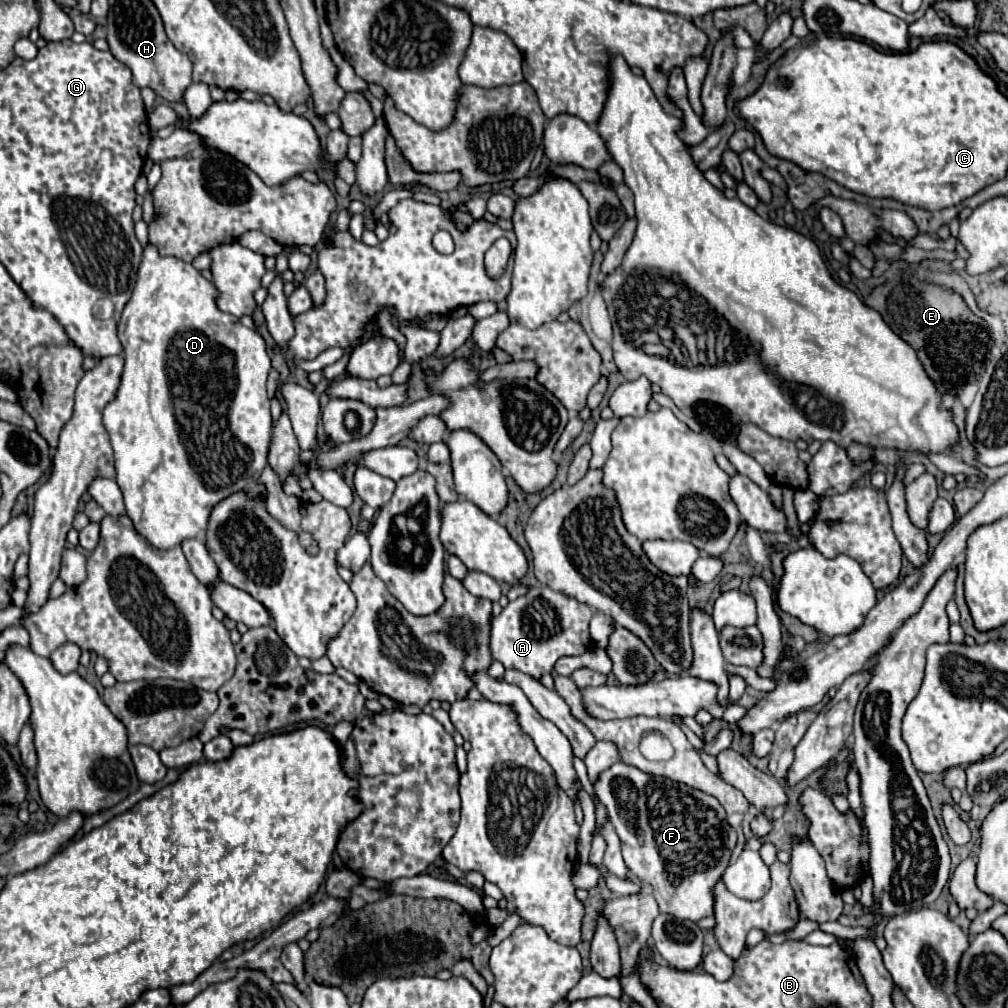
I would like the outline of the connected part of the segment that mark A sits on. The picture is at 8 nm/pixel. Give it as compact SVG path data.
M537 585L537 587L531 587L523 597L509 601L509 605L497 617L491 617L489 649L493 651L493 659L501 661L507 669L519 669L539 679L541 675L553 671L553 665L557 659L567 655L583 655L589 649L591 645L589 621L593 615L595 611L591 607L585 607L583 603L577 603L577 599L569 599L569 595L561 595L559 591L553 591L545 585Z

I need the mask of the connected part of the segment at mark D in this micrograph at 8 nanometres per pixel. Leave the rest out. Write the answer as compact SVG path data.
M149 243L143 247L143 259L137 273L137 283L133 289L133 295L129 303L123 309L123 315L119 319L119 341L125 349L125 369L121 377L121 385L117 391L115 401L111 401L105 407L103 413L103 425L109 433L111 447L115 453L115 469L117 469L117 485L125 499L125 511L127 517L133 521L135 531L147 539L157 549L171 549L183 543L185 539L197 537L205 531L209 521L209 511L229 495L243 491L251 487L257 481L257 475L267 465L267 453L269 453L269 441L271 441L271 411L269 411L269 397L267 397L267 375L271 371L271 359L267 355L267 347L263 337L255 329L247 329L235 315L229 315L217 307L217 287L213 287L211 281L207 281L191 263L185 263L177 257L163 257L159 255L157 247Z

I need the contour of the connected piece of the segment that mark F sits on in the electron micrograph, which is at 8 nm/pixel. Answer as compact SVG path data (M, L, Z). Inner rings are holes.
M613 763L607 771L603 771L595 783L595 793L607 807L609 819L623 843L623 859L627 869L651 889L659 909L687 921L699 921L713 915L713 887L729 867L731 853L737 845L737 831L727 823L721 803L685 783L649 775L625 763Z

